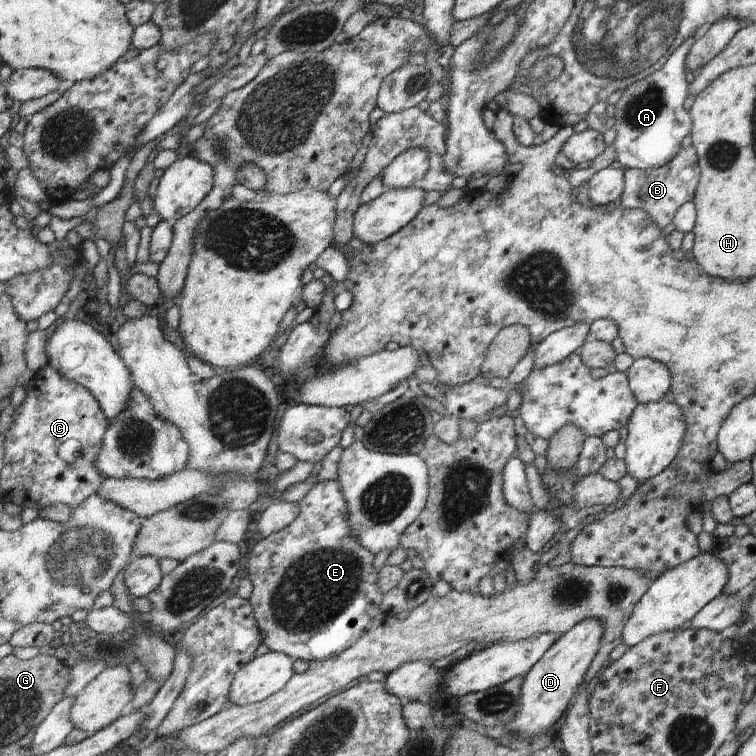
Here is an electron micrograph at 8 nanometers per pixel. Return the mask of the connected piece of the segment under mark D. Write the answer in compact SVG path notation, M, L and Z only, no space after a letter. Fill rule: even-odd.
M584 618L560 635L554 644L543 653L539 662L528 672L522 684L522 707L517 718L508 726L516 737L534 737L545 733L565 712L569 698L577 690L577 684L584 677L593 656L599 650L603 625L599 619Z

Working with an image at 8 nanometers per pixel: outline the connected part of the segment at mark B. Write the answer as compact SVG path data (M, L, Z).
M692 146L680 148L667 164L639 173L635 169L624 169L623 178L624 189L618 198L620 205L626 209L642 210L662 231L667 231L676 210L693 198L699 180L696 152Z

